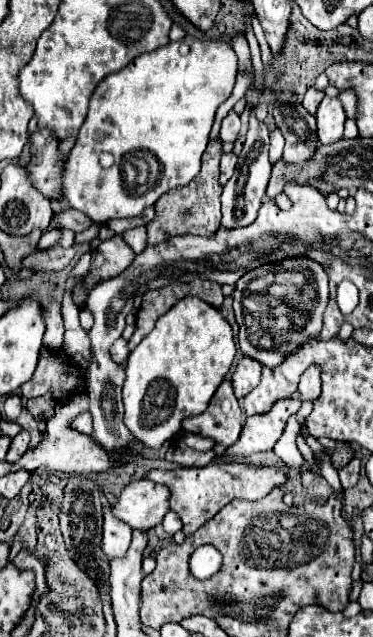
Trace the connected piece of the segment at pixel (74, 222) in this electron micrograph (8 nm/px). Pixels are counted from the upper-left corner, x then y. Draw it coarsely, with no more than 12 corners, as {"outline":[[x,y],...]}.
{"outline":[[74,208],[60,214],[60,228],[82,232],[90,226],[82,212]]}

